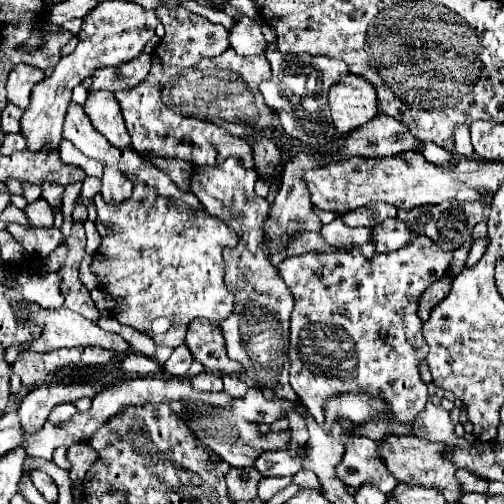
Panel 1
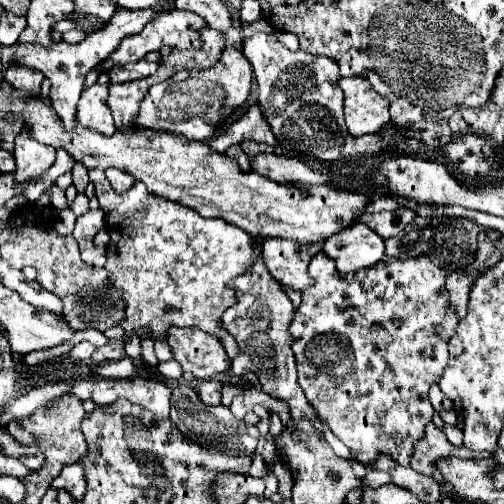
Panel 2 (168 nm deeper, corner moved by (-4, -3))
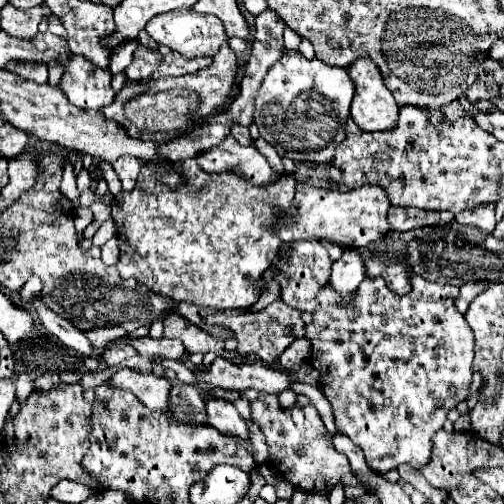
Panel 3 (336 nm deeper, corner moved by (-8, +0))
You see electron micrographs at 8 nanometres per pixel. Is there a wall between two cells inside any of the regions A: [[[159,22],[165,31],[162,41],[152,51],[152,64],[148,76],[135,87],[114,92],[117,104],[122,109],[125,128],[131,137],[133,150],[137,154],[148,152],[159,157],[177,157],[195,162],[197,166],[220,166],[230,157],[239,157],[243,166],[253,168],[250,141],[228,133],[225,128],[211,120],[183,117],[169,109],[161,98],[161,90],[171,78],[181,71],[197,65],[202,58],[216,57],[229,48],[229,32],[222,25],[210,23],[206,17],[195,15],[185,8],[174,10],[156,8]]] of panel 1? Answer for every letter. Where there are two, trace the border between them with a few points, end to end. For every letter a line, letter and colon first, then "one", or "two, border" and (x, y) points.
A: one

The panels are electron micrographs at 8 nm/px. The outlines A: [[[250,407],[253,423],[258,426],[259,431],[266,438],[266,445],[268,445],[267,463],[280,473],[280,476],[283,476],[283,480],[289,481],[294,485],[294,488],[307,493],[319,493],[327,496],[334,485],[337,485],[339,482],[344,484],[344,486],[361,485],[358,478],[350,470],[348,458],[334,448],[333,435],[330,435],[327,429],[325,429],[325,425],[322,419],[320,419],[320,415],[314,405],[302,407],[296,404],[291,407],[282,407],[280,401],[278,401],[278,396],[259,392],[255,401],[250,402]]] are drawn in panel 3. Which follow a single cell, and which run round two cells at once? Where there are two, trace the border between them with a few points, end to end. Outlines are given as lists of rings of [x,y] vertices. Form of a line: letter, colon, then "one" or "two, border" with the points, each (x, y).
A: one

